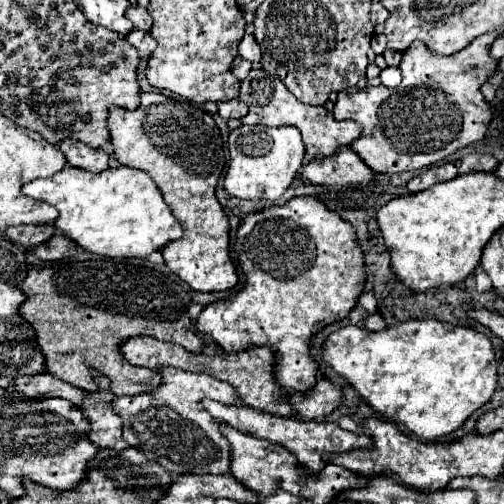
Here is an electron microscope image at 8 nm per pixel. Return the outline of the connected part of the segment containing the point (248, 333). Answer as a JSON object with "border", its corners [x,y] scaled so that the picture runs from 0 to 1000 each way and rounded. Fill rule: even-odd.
{"border":[[[587,389],[563,409],[492,425],[468,456],[468,484],[460,496],[476,520],[488,563],[468,587],[413,603],[397,619],[389,651],[421,667],[448,698],[480,698],[496,687],[540,690],[552,702],[544,746],[556,766],[571,778],[619,774],[631,738],[631,722],[615,702],[619,671],[651,643],[683,635],[722,575],[726,528],[702,452],[623,389]]]}

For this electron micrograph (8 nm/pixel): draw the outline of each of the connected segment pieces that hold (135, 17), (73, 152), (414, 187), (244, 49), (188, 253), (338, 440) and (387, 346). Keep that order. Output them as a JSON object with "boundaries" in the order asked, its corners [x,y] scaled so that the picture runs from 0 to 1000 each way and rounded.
{"boundaries":[[[[262,12],[262,16],[250,24],[250,32],[254,32],[254,40],[266,44],[266,56],[286,60],[286,63],[298,63],[298,56],[302,56],[302,32],[294,28],[290,16],[282,16],[282,12]]],[[[131,278],[119,286],[119,298],[127,302],[135,325],[143,325],[147,333],[163,333],[175,341],[202,341],[218,329],[218,310],[210,298],[194,294],[179,294],[163,282],[147,282],[147,278]]],[[[889,321],[889,325],[877,325],[877,329],[865,329],[865,333],[853,333],[837,345],[825,345],[813,361],[810,361],[810,381],[825,385],[825,381],[837,381],[869,361],[885,361],[885,357],[897,357],[909,349],[909,321]]],[[[484,71],[476,91],[472,91],[472,103],[484,119],[496,119],[496,123],[516,123],[516,95],[508,87],[508,79],[500,71]]],[[[294,183],[294,187],[282,187],[282,210],[274,210],[274,218],[266,218],[266,222],[242,218],[242,214],[218,218],[214,250],[218,250],[218,266],[222,266],[218,282],[226,290],[230,317],[242,329],[294,341],[302,349],[302,357],[310,361],[310,369],[317,373],[341,425],[361,444],[365,468],[357,476],[337,480],[321,496],[329,528],[349,548],[357,548],[381,575],[393,575],[393,579],[437,579],[437,575],[464,571],[472,563],[472,540],[468,540],[464,520],[456,516],[456,492],[452,492],[456,440],[452,440],[452,429],[444,425],[444,417],[425,385],[433,353],[437,353],[444,325],[448,325],[437,258],[433,258],[425,234],[405,214],[397,214],[389,206],[349,198],[341,190]]],[[[409,794],[405,798],[409,813],[437,837],[456,841],[460,849],[508,865],[508,869],[524,869],[524,873],[540,873],[548,881],[567,885],[603,925],[611,925],[615,933],[639,933],[643,929],[643,901],[679,901],[679,897],[694,897],[706,889],[734,889],[742,885],[738,869],[726,861],[702,861],[690,853],[679,853],[671,841],[655,841],[655,837],[623,837],[623,833],[591,833],[591,829],[560,829],[560,825],[544,825],[536,817],[520,817],[520,813],[504,813],[492,806],[440,806],[440,798],[425,798],[425,794]]],[[[861,631],[810,635],[758,659],[687,647],[659,659],[643,714],[766,833],[802,841],[837,873],[865,873],[909,853],[988,770],[988,726],[976,679],[937,655]]]]}

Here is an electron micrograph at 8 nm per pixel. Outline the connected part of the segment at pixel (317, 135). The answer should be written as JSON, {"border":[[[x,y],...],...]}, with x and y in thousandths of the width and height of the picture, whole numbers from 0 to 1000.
{"border":[[[496,139],[488,159],[476,175],[476,198],[488,202],[496,222],[480,234],[480,246],[524,246],[524,250],[587,250],[599,262],[599,274],[607,282],[611,310],[659,310],[679,290],[694,290],[706,274],[714,274],[718,254],[714,246],[687,238],[671,242],[663,238],[659,222],[643,210],[611,210],[599,206],[563,167],[552,151],[532,147],[528,139]]]}

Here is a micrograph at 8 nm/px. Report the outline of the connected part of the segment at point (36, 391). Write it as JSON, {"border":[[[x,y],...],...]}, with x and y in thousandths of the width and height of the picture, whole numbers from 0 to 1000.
{"border":[[[71,742],[28,750],[32,774],[52,782],[56,790],[127,790],[147,806],[163,806],[171,778],[103,746],[103,742]]]}

